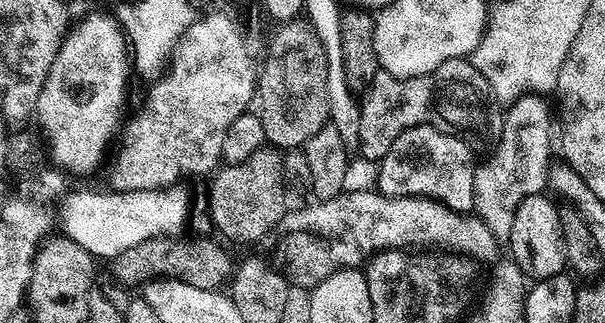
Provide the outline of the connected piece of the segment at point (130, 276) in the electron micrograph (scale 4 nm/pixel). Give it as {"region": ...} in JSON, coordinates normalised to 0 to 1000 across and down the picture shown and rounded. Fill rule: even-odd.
{"region":[[[306,737],[245,740],[236,746],[236,759],[217,759],[217,771],[203,771],[203,783],[185,805],[185,861],[213,895],[231,892],[258,864],[294,864],[309,882],[322,882],[322,895],[357,901],[370,892],[388,839],[383,796],[352,740]]]}

